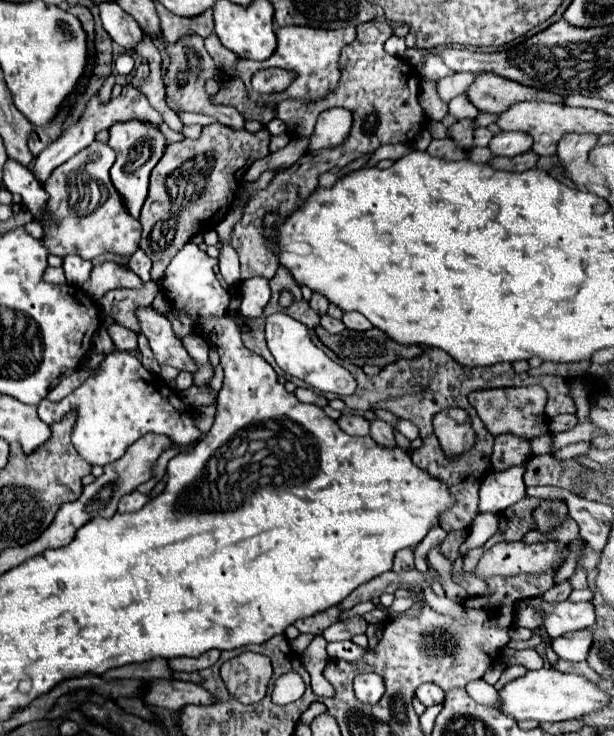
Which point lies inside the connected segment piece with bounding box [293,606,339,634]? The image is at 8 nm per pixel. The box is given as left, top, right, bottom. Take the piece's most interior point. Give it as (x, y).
(315, 624)

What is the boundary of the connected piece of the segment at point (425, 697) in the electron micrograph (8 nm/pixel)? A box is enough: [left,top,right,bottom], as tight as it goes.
[415,684,445,706]

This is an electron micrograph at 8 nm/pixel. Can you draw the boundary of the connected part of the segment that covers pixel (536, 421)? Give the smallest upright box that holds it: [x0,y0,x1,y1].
[469,386,549,438]

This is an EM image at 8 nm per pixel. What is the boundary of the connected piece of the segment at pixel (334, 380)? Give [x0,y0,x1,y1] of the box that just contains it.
[265,312,355,396]

